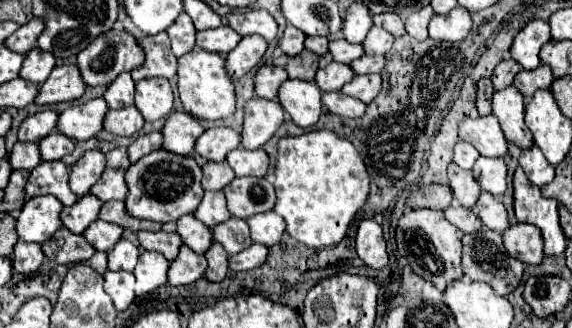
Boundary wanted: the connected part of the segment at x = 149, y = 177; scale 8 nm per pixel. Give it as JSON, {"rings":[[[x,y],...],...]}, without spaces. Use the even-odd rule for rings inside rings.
{"rings":[[[160,148],[140,158],[136,164],[130,164],[126,172],[126,182],[130,190],[126,198],[126,210],[136,218],[160,224],[176,222],[180,216],[196,212],[196,206],[204,196],[200,180],[202,180],[202,168],[196,164],[192,156],[180,156]]]}

